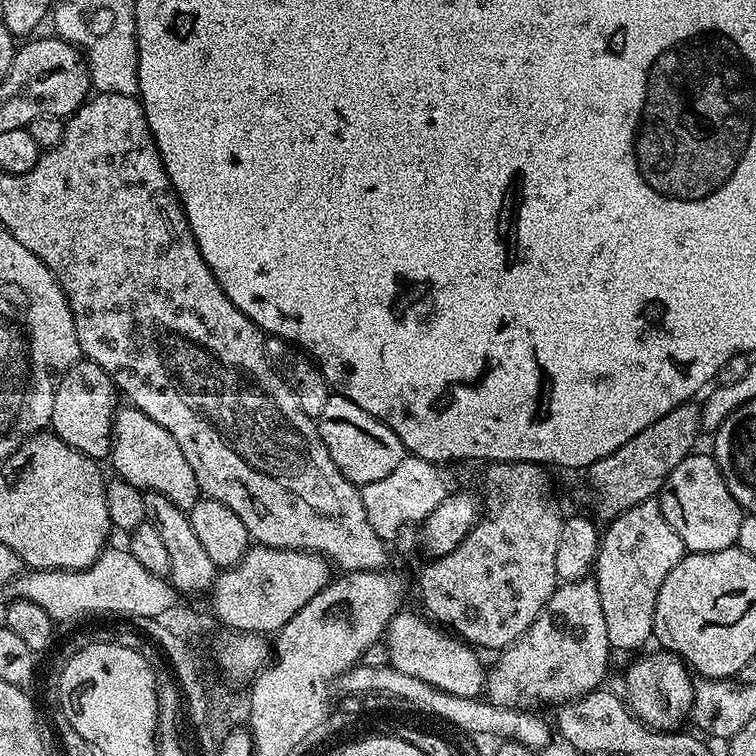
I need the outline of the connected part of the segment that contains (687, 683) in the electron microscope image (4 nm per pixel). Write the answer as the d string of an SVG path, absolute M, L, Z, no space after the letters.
M657 653L658 654L648 656L645 659L642 658L629 666L626 672L626 694L624 693L624 696L628 707L644 724L664 731L673 731L677 729L681 725L679 723L683 719L686 720L691 713L695 681L688 666L681 658L673 656L672 653Z

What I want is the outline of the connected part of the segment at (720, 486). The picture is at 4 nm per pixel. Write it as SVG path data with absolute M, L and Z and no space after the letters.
M693 451L670 470L658 499L666 522L674 526L674 534L682 538L688 552L717 552L735 545L738 526L742 526L746 513L734 494L730 494L718 462L707 451L700 451Z

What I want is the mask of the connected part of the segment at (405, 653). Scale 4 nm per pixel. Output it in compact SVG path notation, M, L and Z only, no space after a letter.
M401 610L388 624L386 643L389 664L402 674L419 678L421 682L444 690L446 694L480 696L486 688L486 664L476 657L477 649L467 642L461 642L451 631L429 622L417 612Z

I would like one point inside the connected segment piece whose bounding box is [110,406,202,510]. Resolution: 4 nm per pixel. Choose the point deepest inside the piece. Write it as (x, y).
(144, 455)

